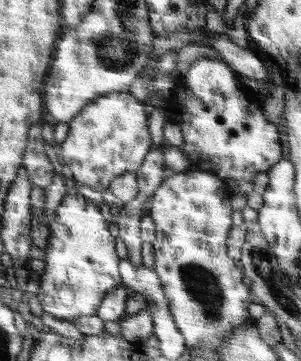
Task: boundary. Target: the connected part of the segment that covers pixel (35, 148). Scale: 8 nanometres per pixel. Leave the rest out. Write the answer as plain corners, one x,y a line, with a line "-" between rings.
35,124
32,128
24,152
24,167
29,180
44,189
53,180
54,168
43,147
42,124

